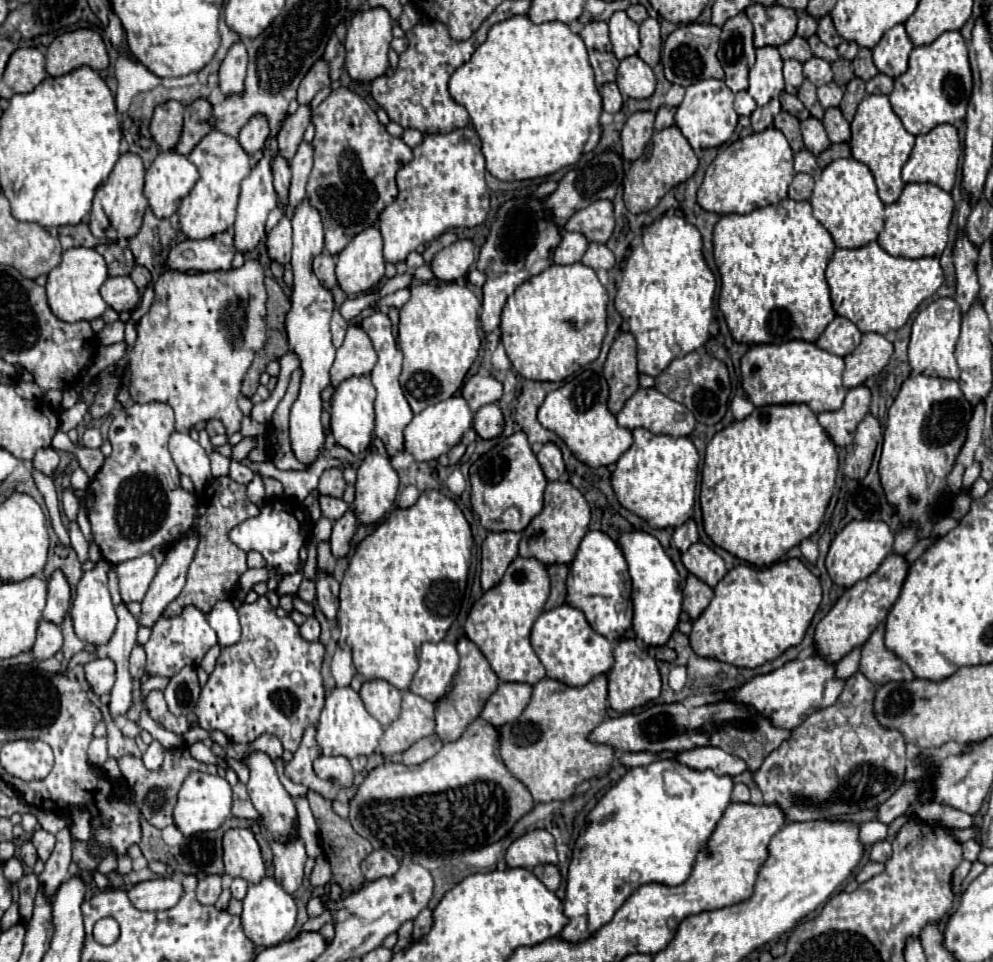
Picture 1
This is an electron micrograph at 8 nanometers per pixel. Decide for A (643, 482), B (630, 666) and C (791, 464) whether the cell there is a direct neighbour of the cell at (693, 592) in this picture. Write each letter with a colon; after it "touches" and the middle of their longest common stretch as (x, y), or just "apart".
A: apart
B: apart
C: apart

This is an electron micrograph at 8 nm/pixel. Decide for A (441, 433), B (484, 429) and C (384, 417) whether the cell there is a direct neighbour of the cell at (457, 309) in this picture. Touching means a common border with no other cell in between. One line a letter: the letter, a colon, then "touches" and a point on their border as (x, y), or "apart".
A: touches (436, 403)
B: apart
C: touches (400, 373)

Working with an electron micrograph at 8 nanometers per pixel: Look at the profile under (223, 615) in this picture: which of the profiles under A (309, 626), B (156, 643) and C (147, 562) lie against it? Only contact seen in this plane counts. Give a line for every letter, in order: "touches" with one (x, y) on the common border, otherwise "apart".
A: apart
B: touches (212, 628)
C: apart

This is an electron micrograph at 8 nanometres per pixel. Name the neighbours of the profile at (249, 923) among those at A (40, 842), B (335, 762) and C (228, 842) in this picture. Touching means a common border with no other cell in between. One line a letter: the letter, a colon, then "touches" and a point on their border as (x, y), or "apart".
A: apart
B: apart
C: touches (259, 880)

